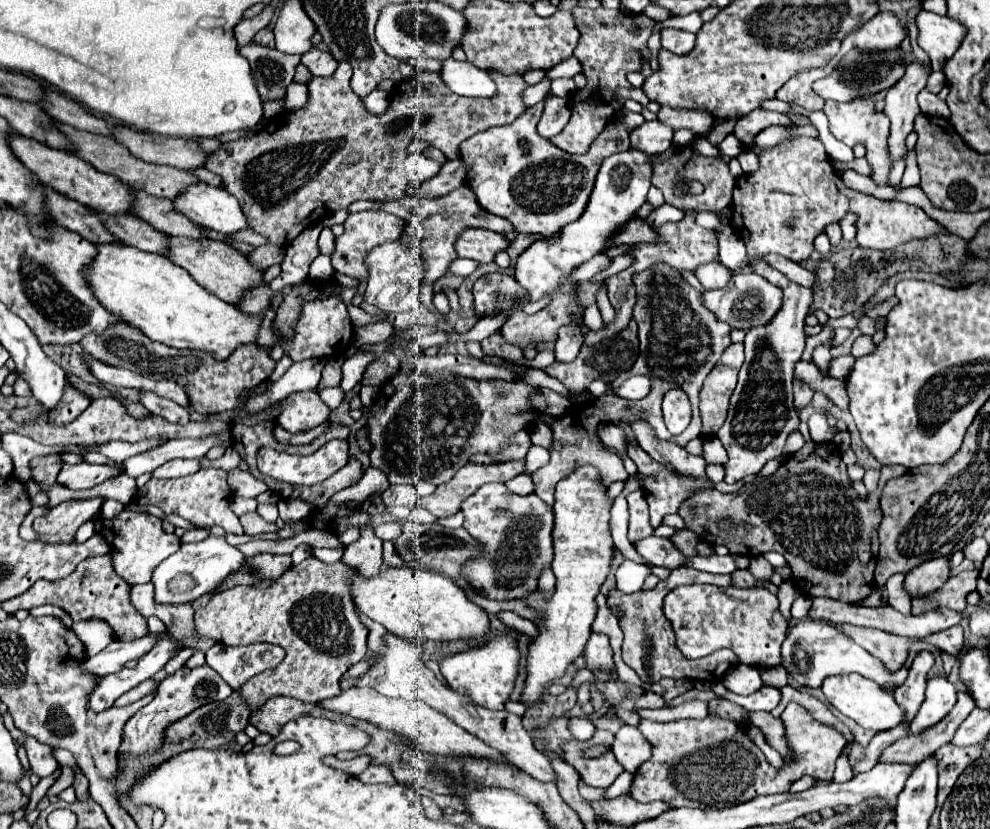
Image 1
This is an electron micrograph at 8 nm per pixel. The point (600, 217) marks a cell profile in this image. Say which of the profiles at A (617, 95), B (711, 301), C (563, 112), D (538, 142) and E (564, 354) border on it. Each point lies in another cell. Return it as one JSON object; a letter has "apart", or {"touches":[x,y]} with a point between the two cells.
{"A":"apart","B":"apart","C":"apart","D":{"touches":[589,195]},"E":{"touches":[561,327]}}

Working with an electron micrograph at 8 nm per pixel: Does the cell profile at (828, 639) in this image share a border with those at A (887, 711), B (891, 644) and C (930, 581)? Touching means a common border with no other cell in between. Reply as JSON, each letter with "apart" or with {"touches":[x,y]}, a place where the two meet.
{"A":{"touches":[859,674]},"B":{"touches":[866,650]},"C":"apart"}

